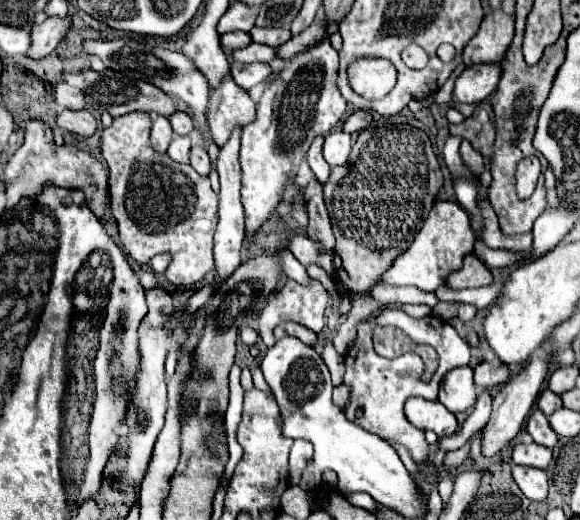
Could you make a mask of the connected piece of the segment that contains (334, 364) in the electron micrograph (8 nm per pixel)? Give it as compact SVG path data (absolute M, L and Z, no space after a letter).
M328 340L321 356L329 369L333 385L341 385L345 374L344 358L334 348L332 340Z

